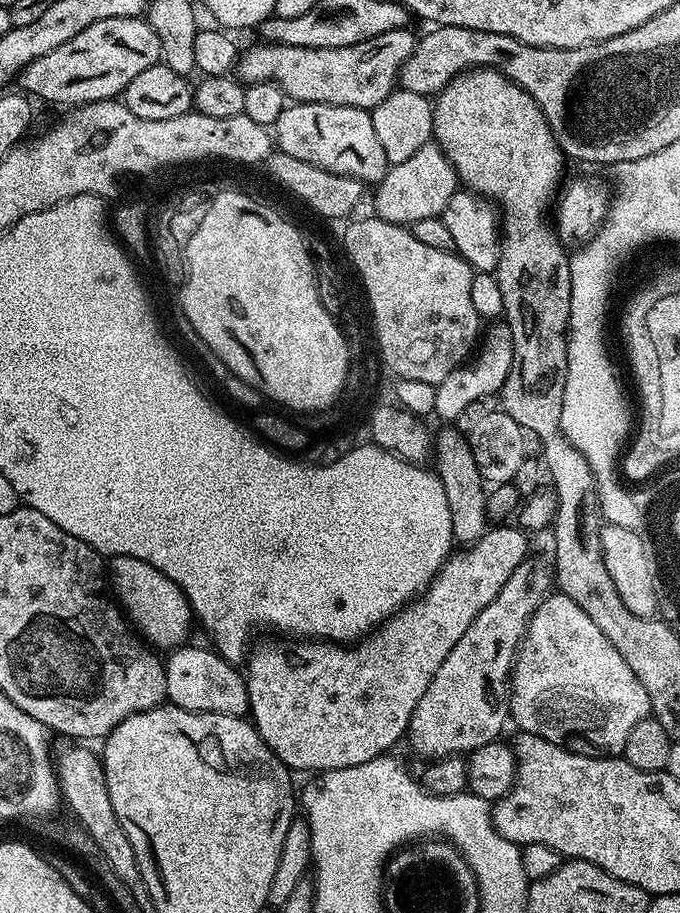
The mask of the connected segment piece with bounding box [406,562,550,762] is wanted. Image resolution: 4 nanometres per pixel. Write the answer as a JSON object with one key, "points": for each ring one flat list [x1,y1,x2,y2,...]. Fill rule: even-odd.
{"points":[[530,562,521,563,510,574,505,585,498,590,494,600,476,615,470,622,470,626,466,626,466,632,462,634,462,638,458,638,450,654,446,654,446,660,442,662,442,666,438,666,438,674,434,674,430,686,426,686,426,694,422,694,408,723,406,744,412,747,412,752,418,759,424,760,423,762,435,762,448,757,459,757,461,754,473,752,478,746,493,743,499,737,496,735,499,734,504,720,506,724,502,705,506,700,506,685,510,680,516,649,524,639,524,629,528,625,529,617,546,595,544,587,547,584,550,584,550,580,549,577,548,580,544,577,542,569,535,568]]}

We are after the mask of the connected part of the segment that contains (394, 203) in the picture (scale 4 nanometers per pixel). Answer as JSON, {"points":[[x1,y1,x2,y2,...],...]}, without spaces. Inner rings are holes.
{"points":[[430,142,416,151,406,162,398,162,389,167,388,173,382,177,379,184,375,185,376,212,381,220,401,226,416,226,423,220,432,220,443,217,446,202,458,190,456,172,452,163,440,145]]}

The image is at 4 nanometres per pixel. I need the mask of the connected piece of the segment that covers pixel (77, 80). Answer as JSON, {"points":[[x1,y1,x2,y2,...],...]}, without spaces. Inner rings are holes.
{"points":[[131,16,130,18,106,18,102,22,94,22,94,26,86,26,82,34,74,34,70,42,62,42,50,54,41,57,24,66,19,73,18,81,25,93,33,97,41,96,52,104,68,104,64,106,83,106,99,100,110,100,119,97,124,87,134,82,134,77,142,74,150,66,161,63,160,43,158,34,148,25,147,19]]}

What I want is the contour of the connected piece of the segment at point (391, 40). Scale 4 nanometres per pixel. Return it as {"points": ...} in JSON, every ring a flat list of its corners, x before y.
{"points":[[399,28,390,30,386,34,378,34,378,38,358,42,354,46,338,46,337,48,307,48,306,46,256,42,256,45,245,56,243,53,239,57,238,76,245,85,277,84,289,101,298,104,337,104,371,110,397,87,400,71,416,48,417,39,417,33,412,33,412,30,408,28]]}

